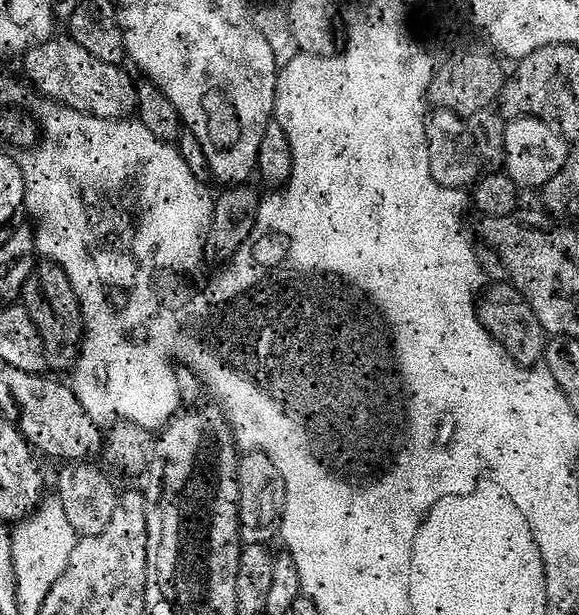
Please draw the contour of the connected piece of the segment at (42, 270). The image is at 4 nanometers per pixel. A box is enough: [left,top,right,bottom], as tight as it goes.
[20,257,84,367]

